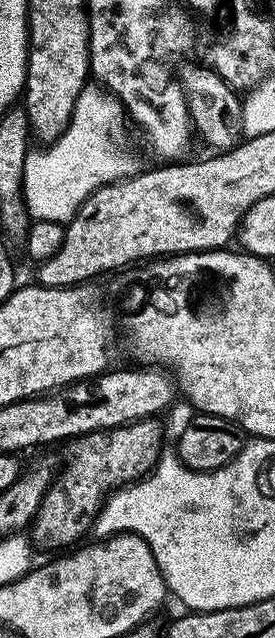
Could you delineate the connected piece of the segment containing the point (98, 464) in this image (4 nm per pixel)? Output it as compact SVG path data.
M156 417L141 418L138 422L131 422L127 426L116 426L114 430L100 430L85 434L82 438L74 438L64 447L66 448L65 462L63 458L63 465L50 484L49 491L43 496L37 514L31 523L31 531L33 530L31 542L38 551L57 550L53 552L59 552L62 551L59 549L63 546L74 547L77 544L75 542L83 534L90 533L93 523L97 520L97 513L100 512L101 507L105 505L106 498L114 490L145 477L157 465L157 460L163 453L161 441L165 438L157 421Z

